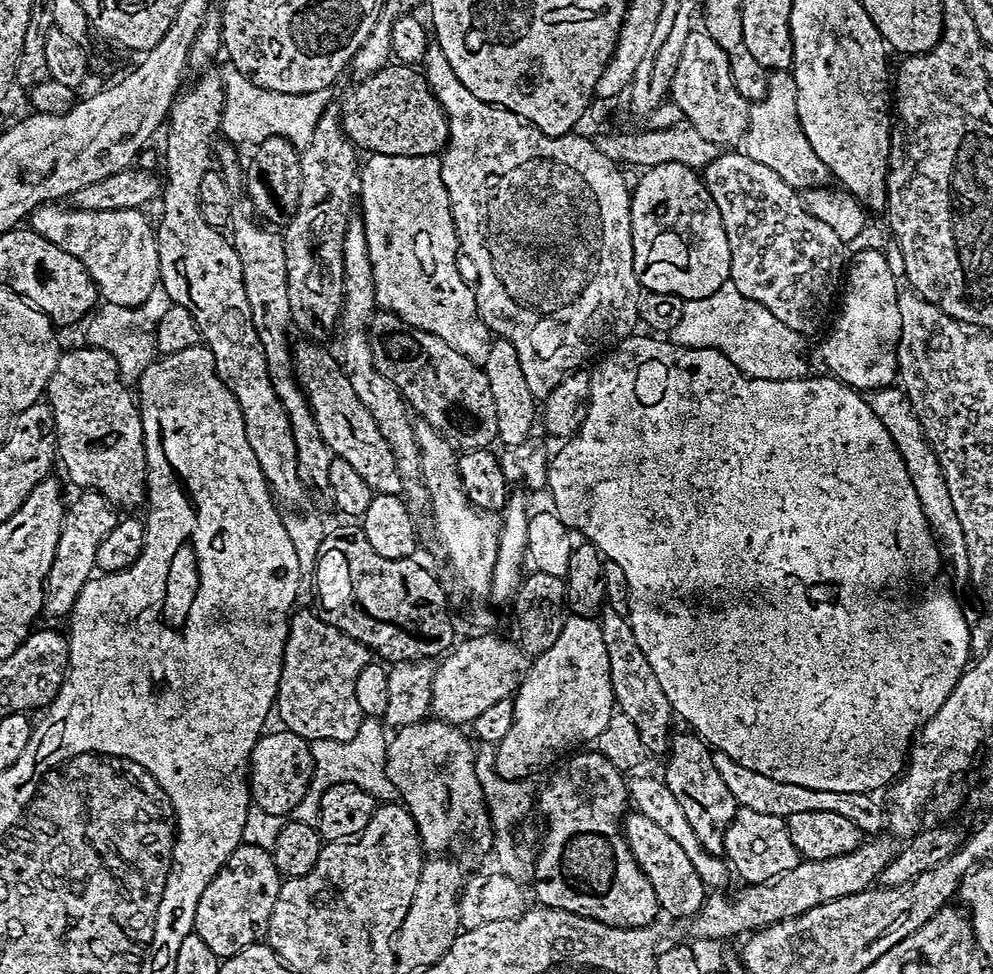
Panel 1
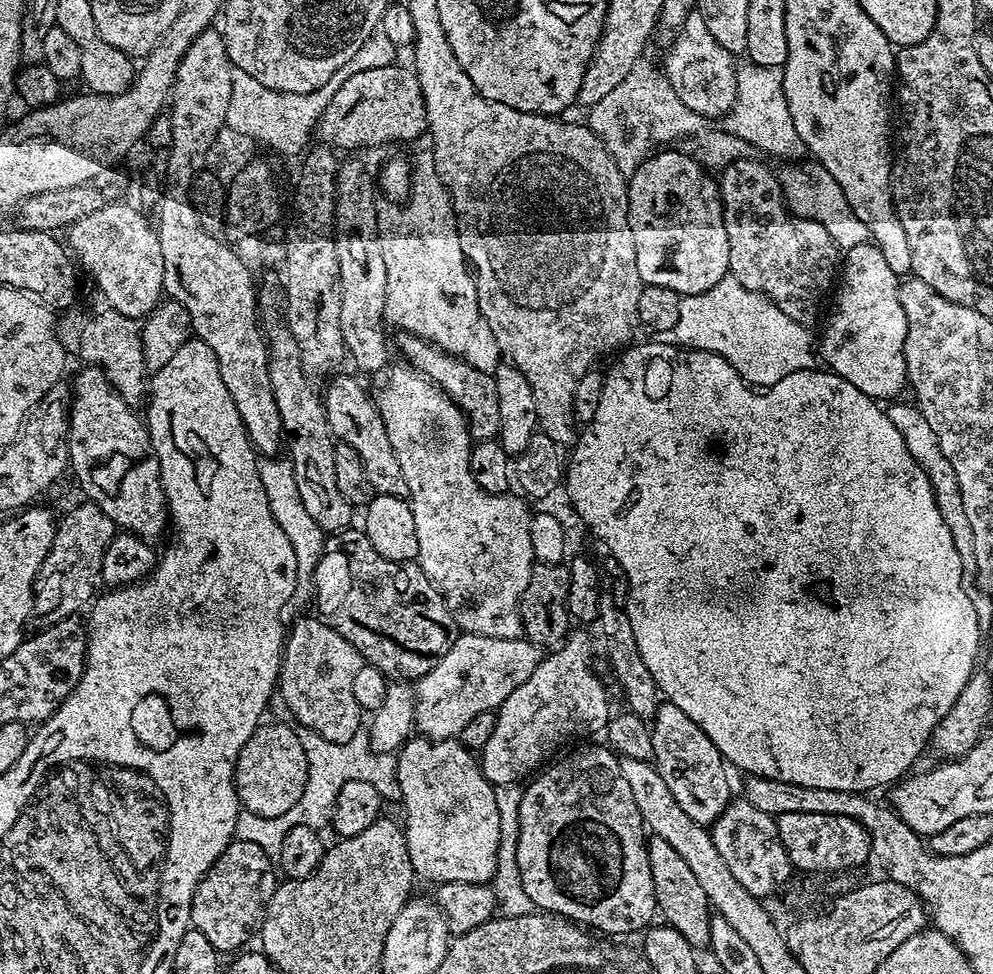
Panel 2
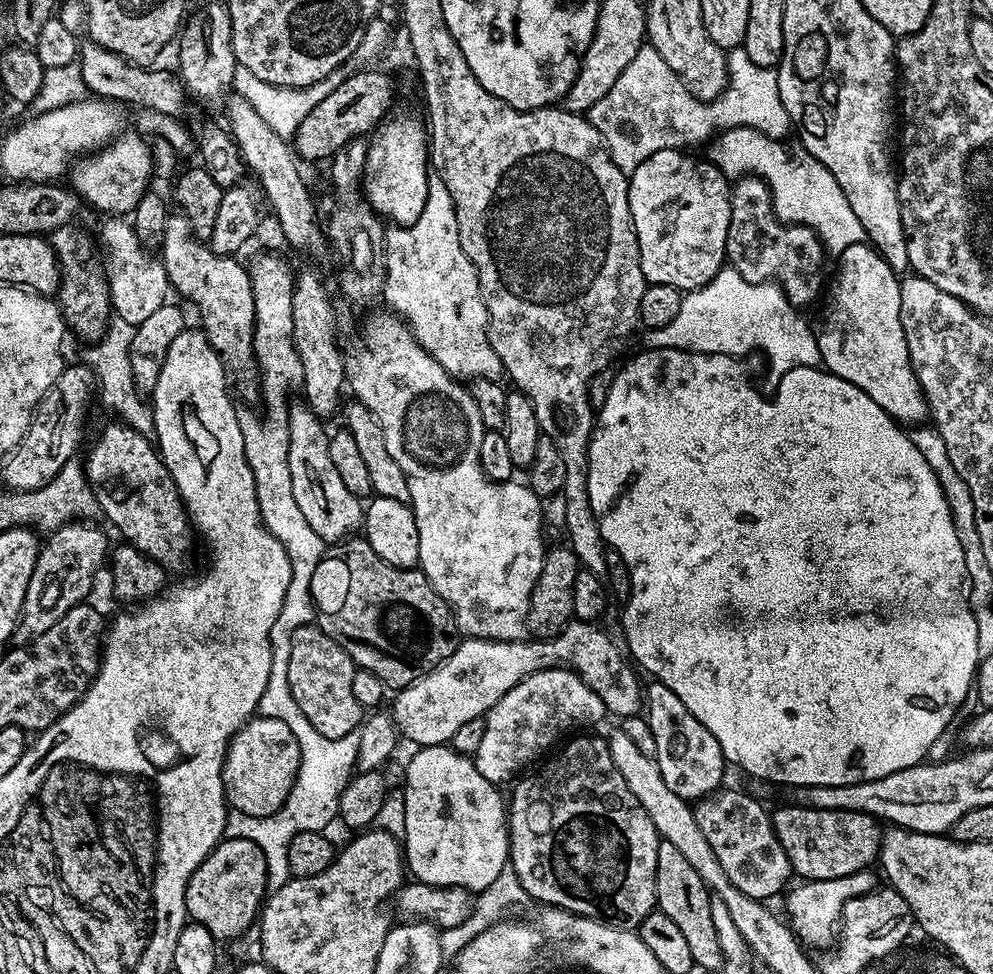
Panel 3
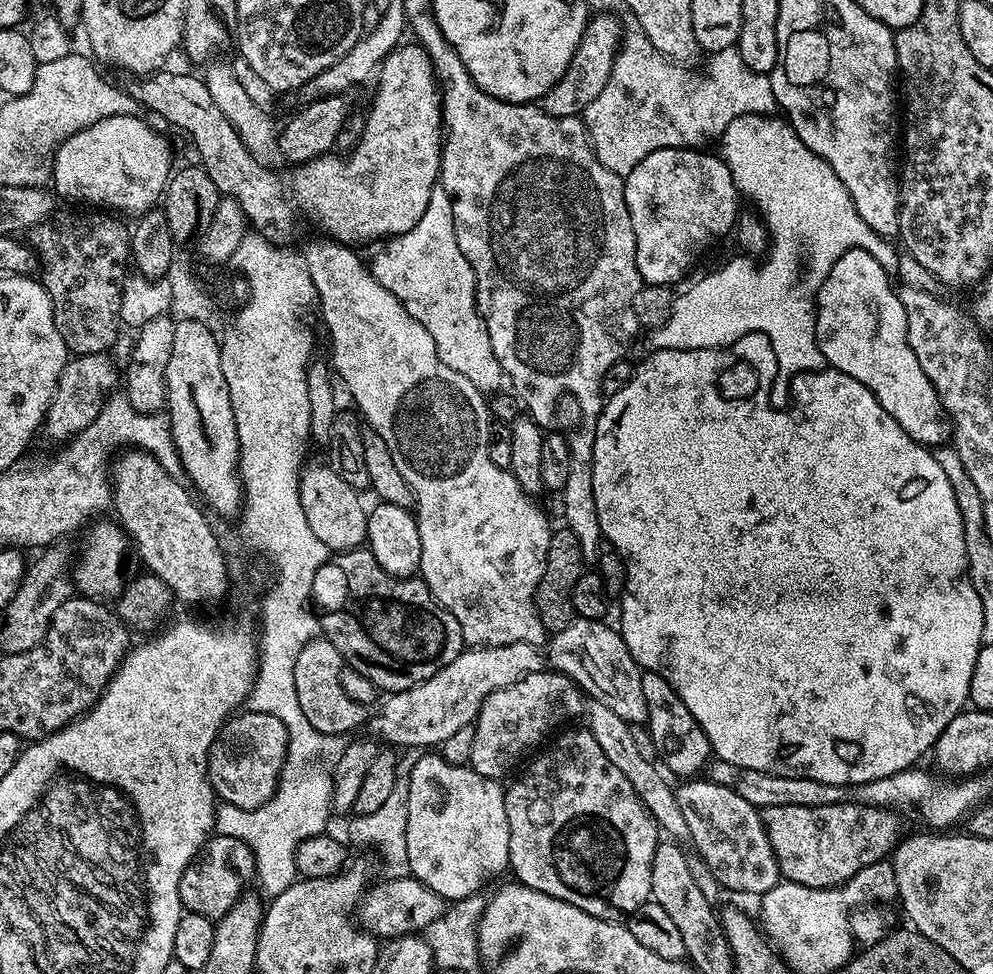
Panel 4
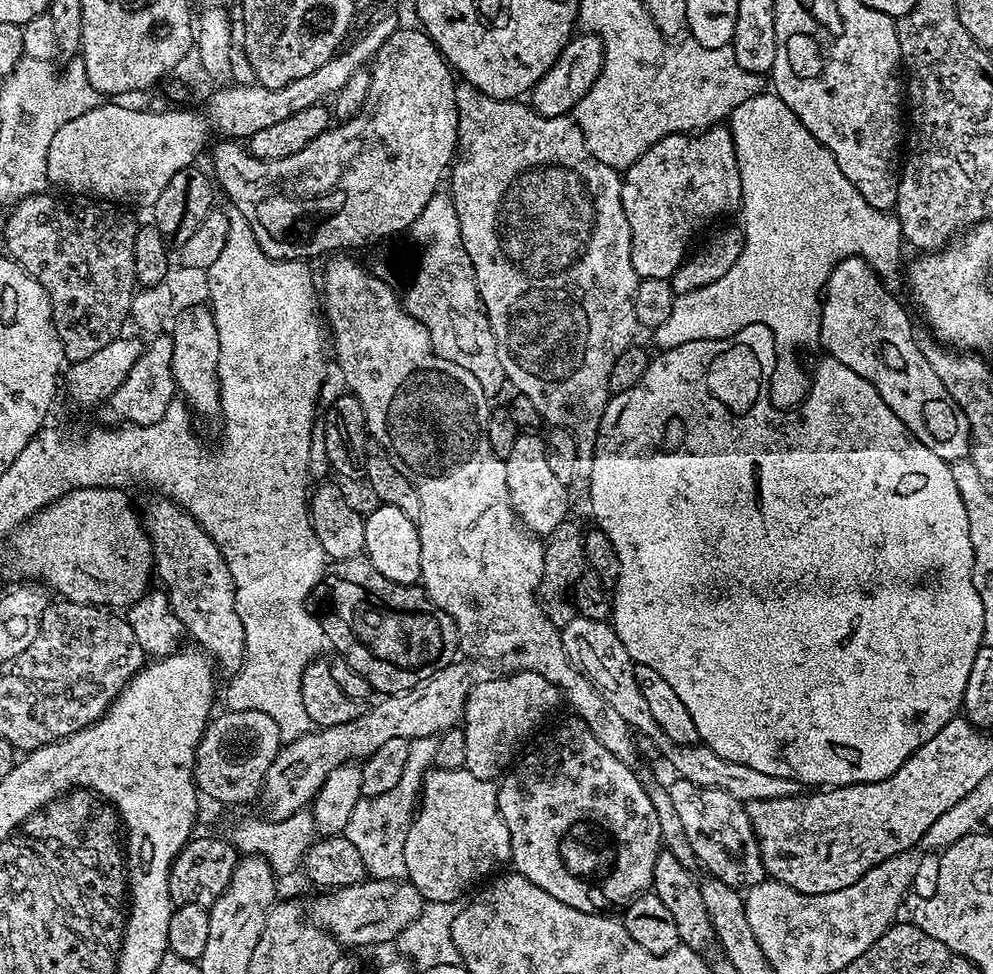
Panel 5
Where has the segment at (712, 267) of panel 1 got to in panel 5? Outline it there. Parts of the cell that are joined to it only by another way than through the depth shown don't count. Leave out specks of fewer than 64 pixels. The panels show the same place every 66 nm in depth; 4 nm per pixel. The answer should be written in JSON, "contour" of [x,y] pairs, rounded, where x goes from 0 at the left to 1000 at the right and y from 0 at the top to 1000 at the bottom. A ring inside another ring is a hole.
{"contour":[[[718,129],[700,138],[682,138],[659,146],[630,174],[626,181],[626,216],[630,216],[630,228],[634,228],[636,268],[641,284],[672,287],[694,262],[693,249],[697,241],[712,226],[728,218],[744,215],[747,199],[747,183],[743,175],[743,162],[739,154],[736,134],[729,129]]]}

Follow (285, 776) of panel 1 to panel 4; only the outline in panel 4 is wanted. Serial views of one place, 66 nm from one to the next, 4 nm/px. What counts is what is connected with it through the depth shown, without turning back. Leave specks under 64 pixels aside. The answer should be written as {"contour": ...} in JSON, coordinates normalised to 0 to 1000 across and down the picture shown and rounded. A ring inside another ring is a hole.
{"contour":[[[246,729],[231,735],[209,771],[209,802],[219,818],[245,832],[258,832],[273,821],[281,807],[289,764],[288,745],[272,733]]]}

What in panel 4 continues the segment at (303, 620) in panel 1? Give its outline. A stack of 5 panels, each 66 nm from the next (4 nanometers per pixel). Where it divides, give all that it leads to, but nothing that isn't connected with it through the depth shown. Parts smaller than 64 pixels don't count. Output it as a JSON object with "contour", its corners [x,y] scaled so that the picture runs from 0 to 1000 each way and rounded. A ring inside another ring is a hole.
{"contour":[[[325,655],[313,657],[306,663],[304,671],[300,671],[300,680],[296,682],[296,703],[297,711],[300,713],[300,725],[304,725],[309,740],[325,756],[346,756],[356,751],[367,739],[368,724],[356,721],[356,717],[352,717],[348,708],[344,708],[344,688],[347,684],[346,675],[332,658]]]}

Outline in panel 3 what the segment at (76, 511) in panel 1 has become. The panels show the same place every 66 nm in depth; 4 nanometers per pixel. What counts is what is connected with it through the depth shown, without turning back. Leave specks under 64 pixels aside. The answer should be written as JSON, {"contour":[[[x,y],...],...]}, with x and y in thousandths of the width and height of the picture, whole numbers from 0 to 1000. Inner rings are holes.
{"contour":[[[93,536],[63,538],[41,557],[38,577],[34,581],[34,589],[30,589],[26,614],[22,618],[20,636],[16,642],[15,652],[21,653],[21,658],[36,657],[46,651],[46,647],[50,647],[50,643],[54,643],[54,639],[66,630],[66,626],[90,615],[97,586],[104,579],[106,582],[111,557],[103,543],[89,537]]]}

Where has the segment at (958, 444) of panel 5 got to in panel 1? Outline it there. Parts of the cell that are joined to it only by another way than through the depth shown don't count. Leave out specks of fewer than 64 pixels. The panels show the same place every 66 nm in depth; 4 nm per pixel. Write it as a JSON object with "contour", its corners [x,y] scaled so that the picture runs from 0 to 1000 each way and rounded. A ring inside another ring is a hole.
{"contour":[[[870,255],[867,259],[857,260],[848,284],[848,303],[844,308],[844,319],[833,338],[834,346],[826,357],[826,366],[835,383],[849,394],[854,394],[863,400],[881,400],[901,395],[904,390],[902,358],[905,355],[908,323],[905,322],[905,304],[907,297],[902,296],[904,284],[896,281],[894,264],[882,255]]]}

